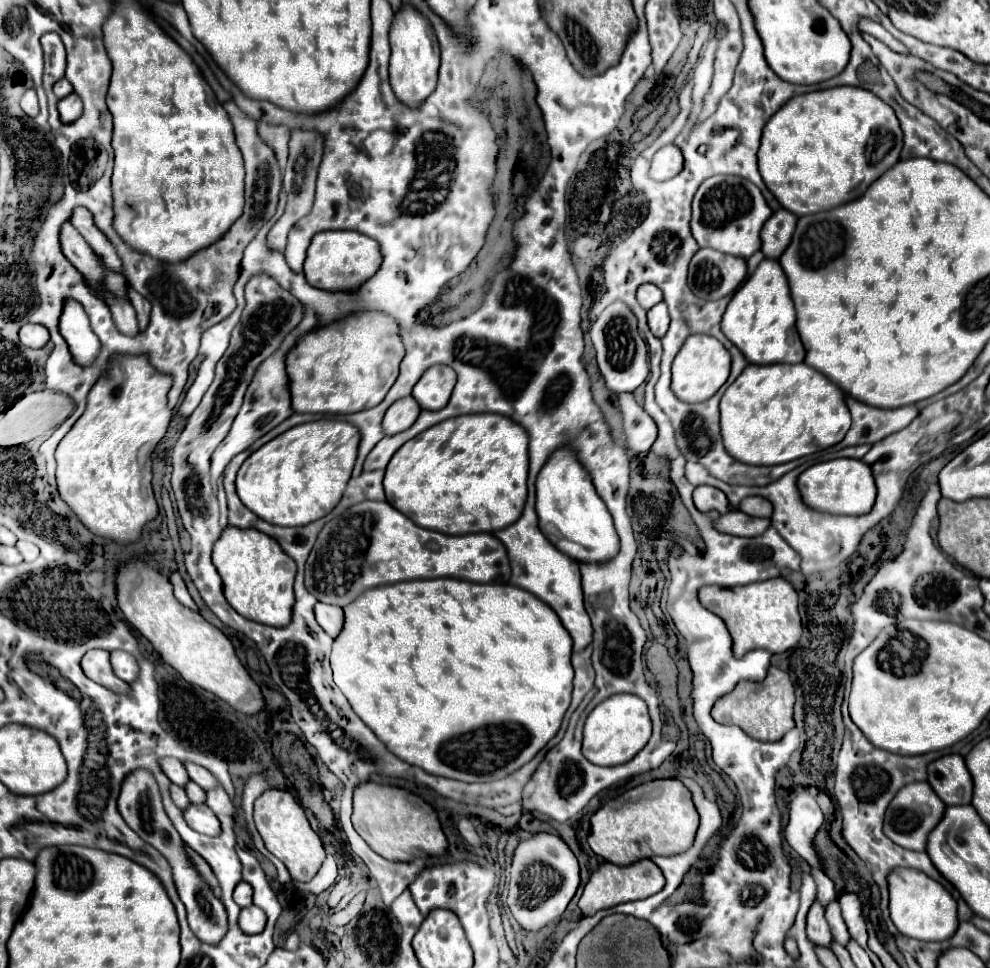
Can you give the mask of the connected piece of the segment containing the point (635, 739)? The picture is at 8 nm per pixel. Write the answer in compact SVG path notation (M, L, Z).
M616 694L600 702L584 722L582 736L582 754L586 760L598 766L618 766L622 762L632 760L644 744L650 740L652 722L648 716L648 708L644 700L632 694Z

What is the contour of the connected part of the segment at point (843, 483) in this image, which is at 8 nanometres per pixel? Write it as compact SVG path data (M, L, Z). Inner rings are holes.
M838 458L810 466L798 476L798 490L804 504L816 512L838 514L838 516L860 516L868 514L876 500L876 484L872 470L862 460Z

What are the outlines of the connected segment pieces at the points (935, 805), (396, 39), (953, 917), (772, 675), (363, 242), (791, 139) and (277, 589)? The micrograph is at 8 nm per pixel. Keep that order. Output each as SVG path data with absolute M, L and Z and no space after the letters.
M928 782L906 784L904 788L898 790L898 794L894 796L894 800L888 806L886 822L884 822L884 834L892 842L896 842L898 846L902 846L906 850L916 850L916 852L926 850L928 834L942 820L944 810L946 810L946 804L936 796L936 792L932 792L932 786Z
M402 6L400 12L396 12L390 32L390 86L394 96L408 108L420 108L420 104L434 92L436 78L438 78L438 66L440 66L440 48L436 34L432 32L432 26L420 12L412 12L412 8Z
M894 868L888 874L888 892L890 892L890 918L904 936L924 942L940 942L954 936L958 928L956 900L942 884L938 884L924 872L914 868Z
M770 666L762 682L742 680L736 684L736 688L730 694L724 694L722 698L718 698L712 706L712 718L720 724L740 726L748 736L756 740L774 742L794 728L792 708L794 708L794 686L790 676L780 668Z
M350 230L320 232L312 238L304 262L304 276L308 284L328 292L356 292L364 280L372 278L382 264L382 252L374 238Z
M836 86L836 88L828 88L828 90L818 90L818 92L808 92L808 94L800 94L800 96L794 96L792 100L788 100L770 120L768 124L764 126L764 132L762 132L762 146L758 150L758 168L760 168L760 174L764 178L764 184L768 186L768 190L776 196L776 200L786 208L790 210L792 214L796 216L806 216L806 214L812 214L812 212L822 212L822 210L828 210L828 208L834 208L834 206L840 206L840 204L846 204L846 202L852 202L856 198L860 198L866 188L878 180L880 174L884 174L888 168L892 168L898 158L900 158L900 150L902 150L902 130L900 130L900 122L894 114L894 110L884 102L880 100L878 96L874 96L872 92L868 90L862 90L862 88L856 88L856 86Z
M226 526L214 544L212 562L222 576L224 596L236 612L240 612L248 620L276 628L290 624L296 564L290 556L286 556L286 552L274 538L258 532L256 528Z

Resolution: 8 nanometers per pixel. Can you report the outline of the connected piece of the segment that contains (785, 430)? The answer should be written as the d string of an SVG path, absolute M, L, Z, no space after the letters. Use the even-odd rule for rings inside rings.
M750 364L720 400L726 452L744 464L776 466L838 444L850 428L844 392L824 374L802 364Z

